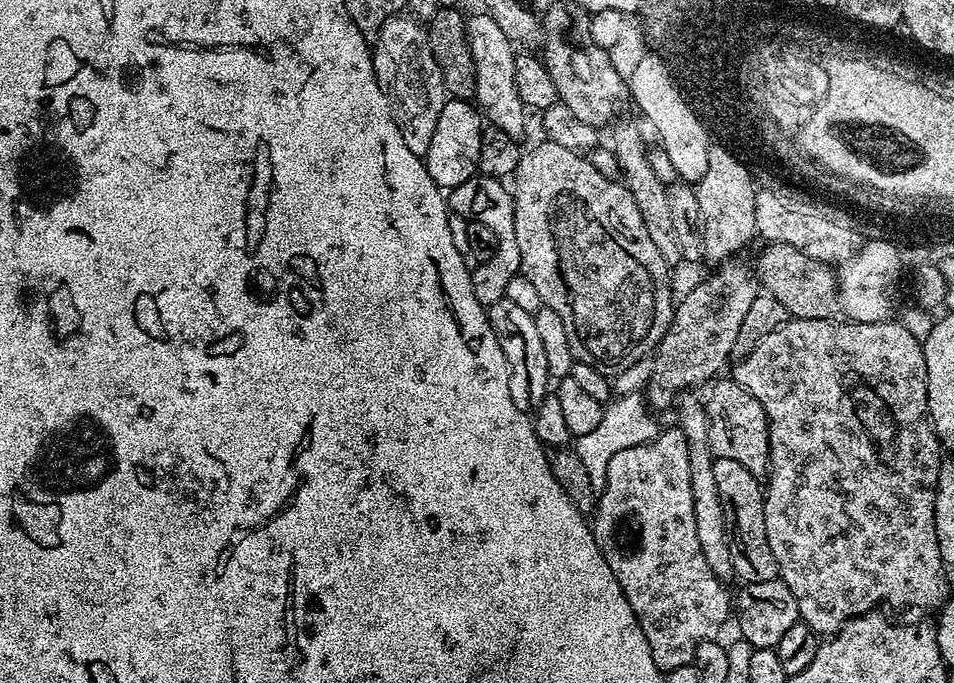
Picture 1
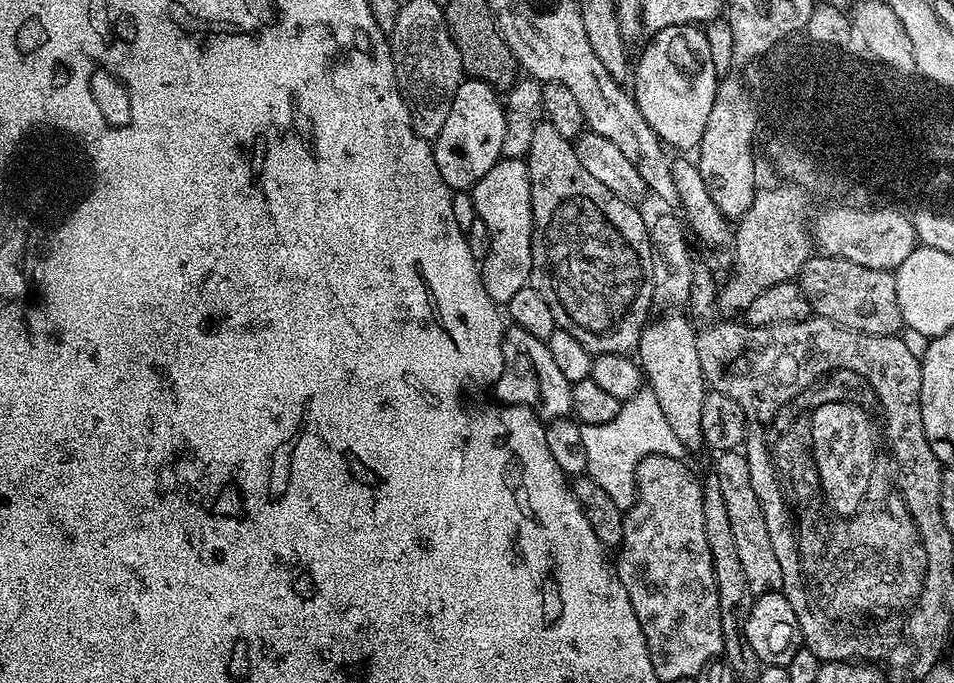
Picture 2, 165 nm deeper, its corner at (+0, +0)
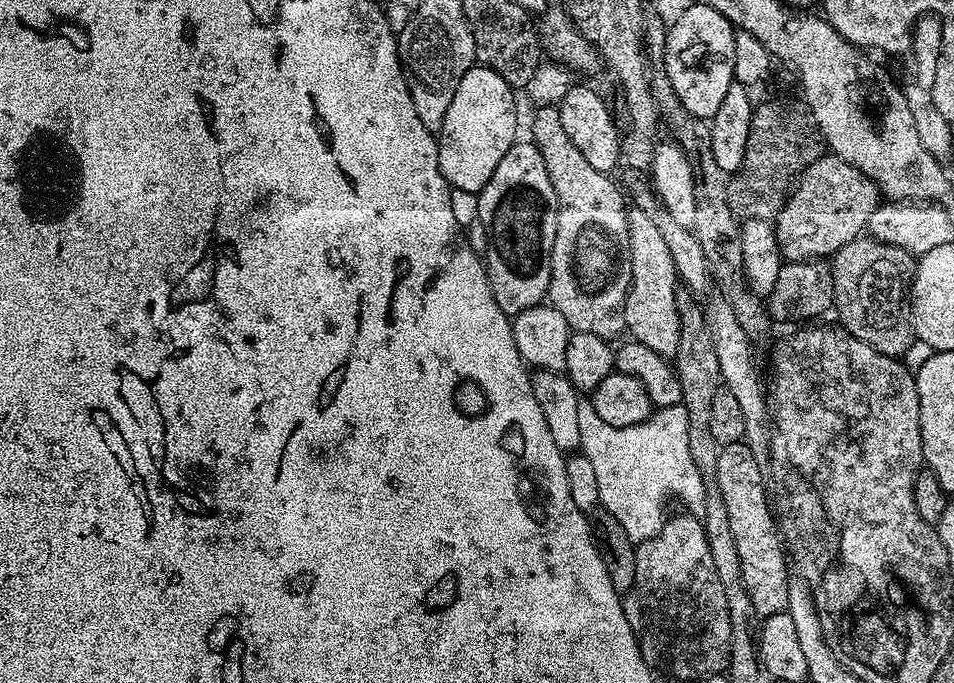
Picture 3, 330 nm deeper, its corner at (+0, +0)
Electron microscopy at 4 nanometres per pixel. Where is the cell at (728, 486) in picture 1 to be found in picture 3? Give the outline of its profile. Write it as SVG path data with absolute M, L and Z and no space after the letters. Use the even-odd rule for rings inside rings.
M742 442L721 447L716 467L718 490L722 490L722 502L726 504L726 515L730 518L730 534L734 536L734 546L738 548L742 582L760 618L787 609L790 575L790 564L784 561L786 544L778 531L773 505L772 508L768 505L768 496L764 493L764 476L758 462L754 462L754 454Z

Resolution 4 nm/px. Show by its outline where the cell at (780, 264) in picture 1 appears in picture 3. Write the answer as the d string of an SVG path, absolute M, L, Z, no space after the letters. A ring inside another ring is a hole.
M861 238L842 246L830 257L834 312L840 315L839 323L854 338L874 346L874 350L904 358L914 345L910 297L916 266L917 261L906 250L873 238Z

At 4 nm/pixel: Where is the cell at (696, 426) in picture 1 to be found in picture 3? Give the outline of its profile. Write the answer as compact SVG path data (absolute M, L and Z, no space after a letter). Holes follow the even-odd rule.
M635 206L628 208L628 261L632 281L628 287L624 307L624 327L627 335L642 342L642 346L650 346L654 354L665 358L675 357L680 327L676 305L678 277L674 260L658 226L654 226Z

